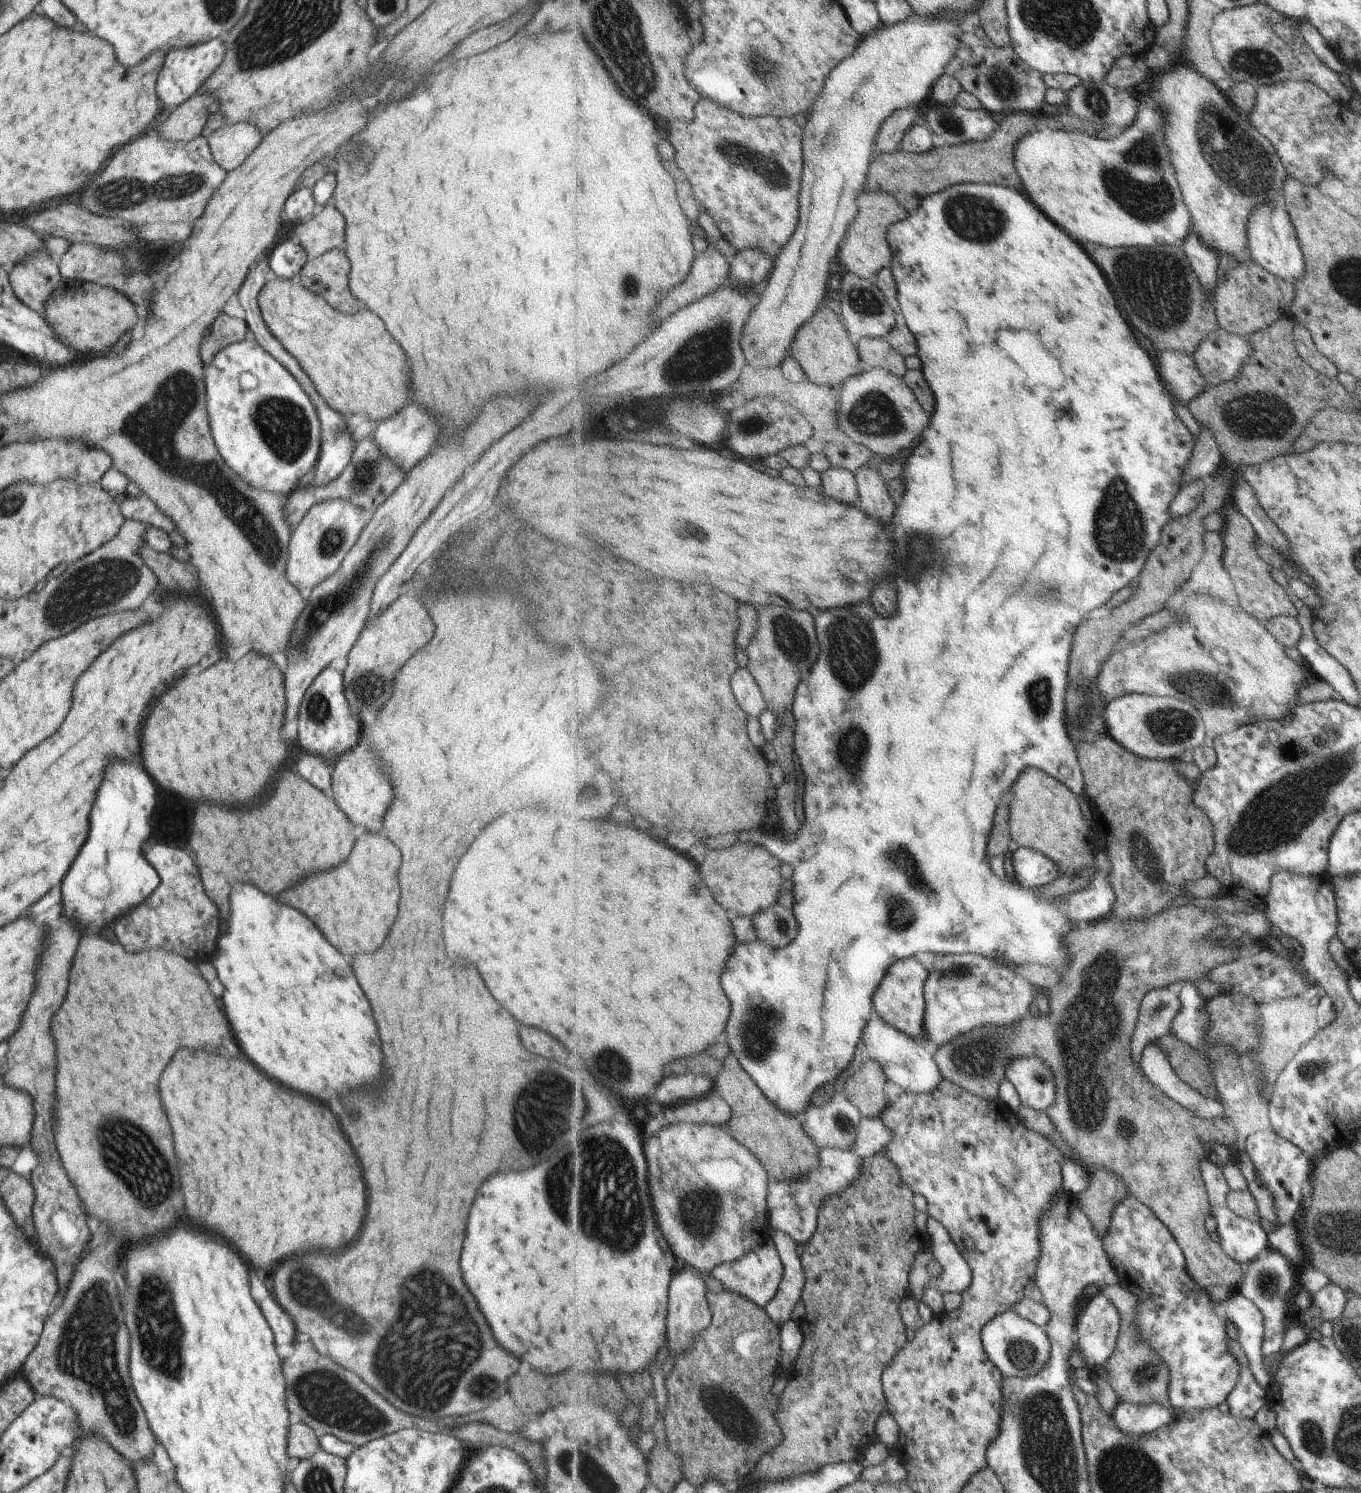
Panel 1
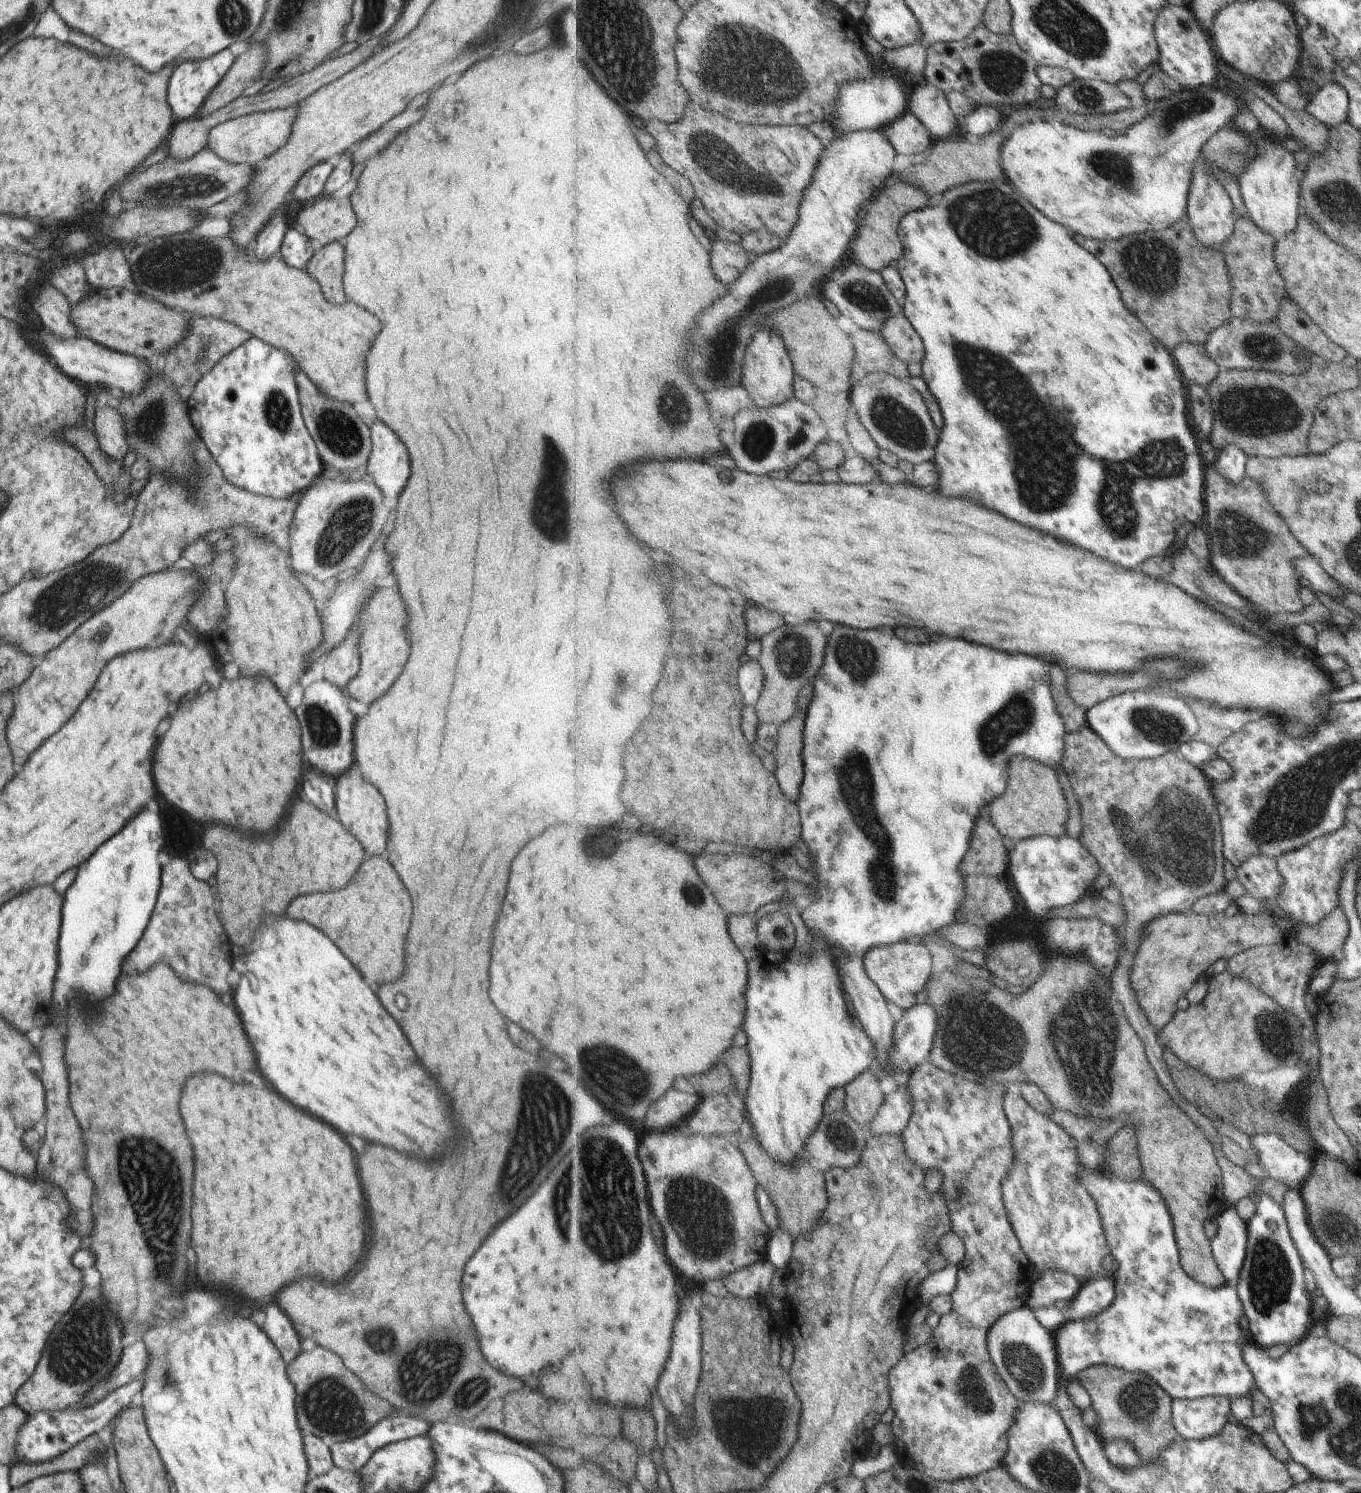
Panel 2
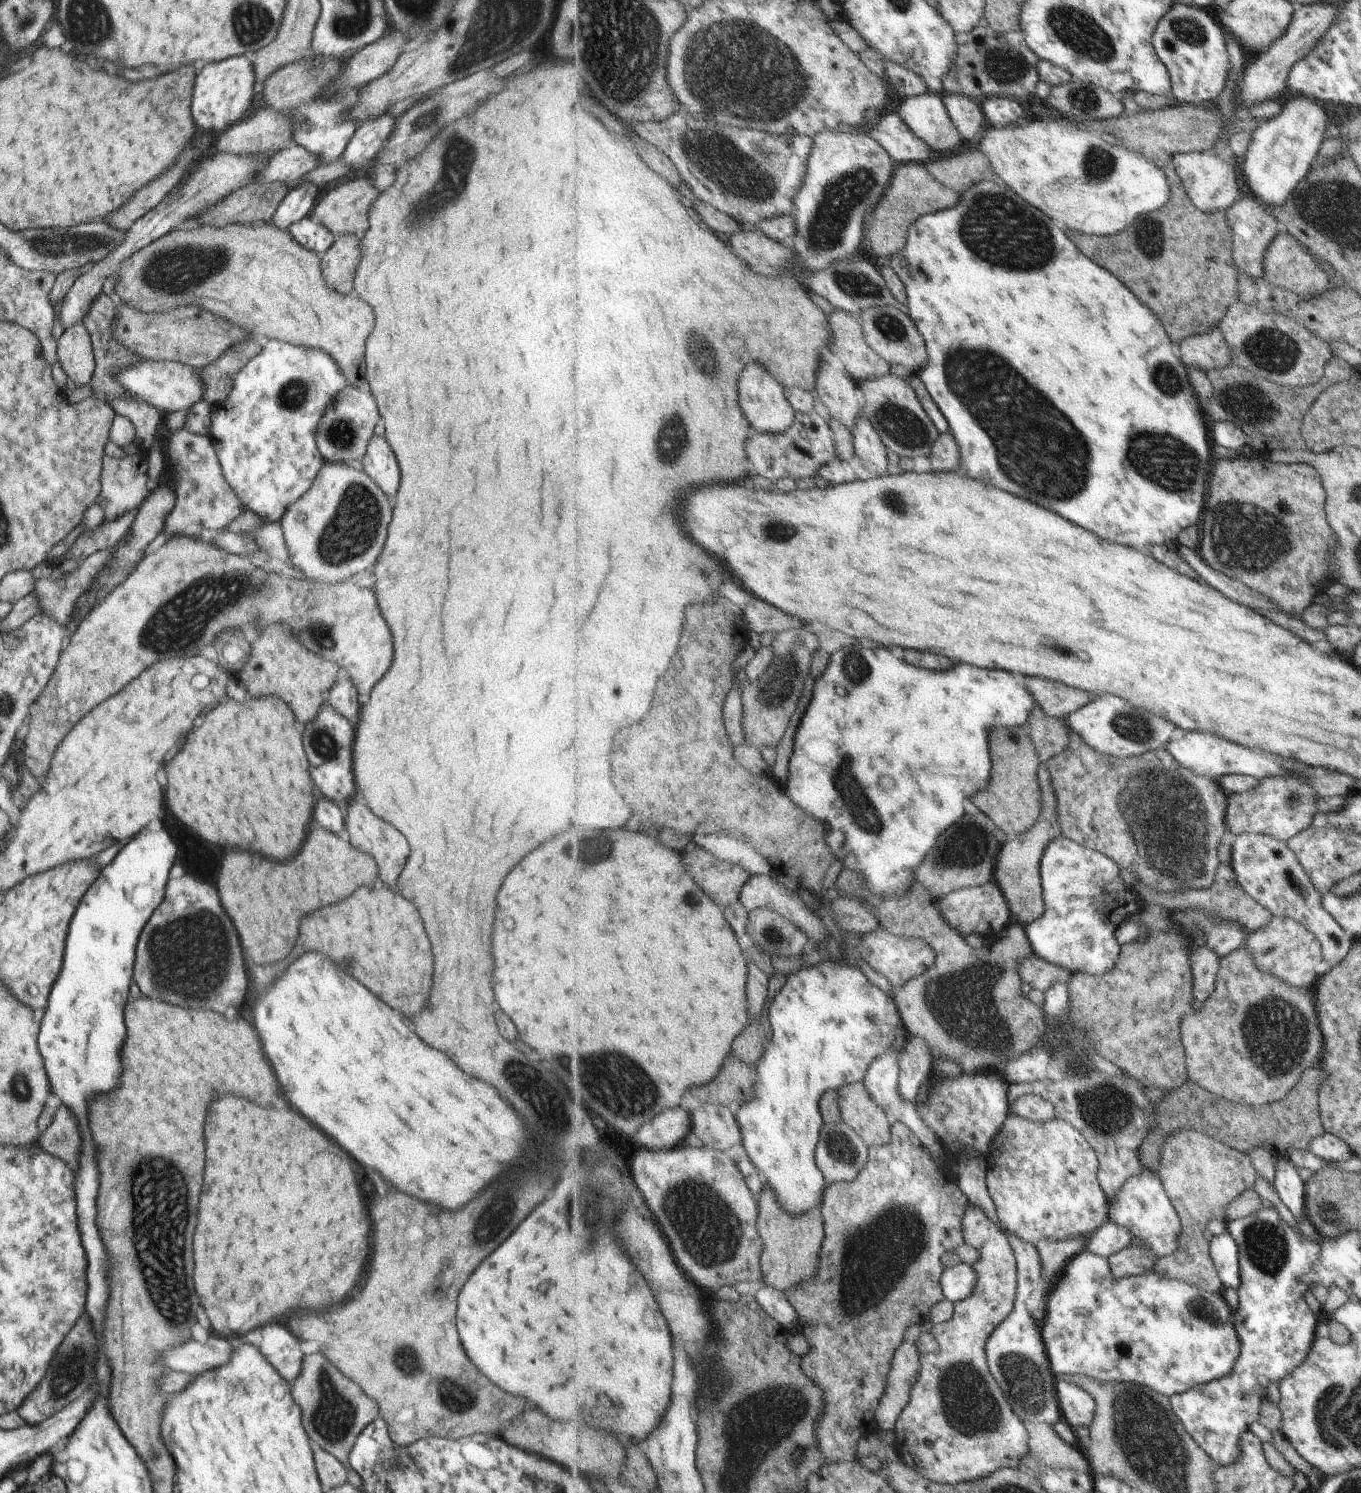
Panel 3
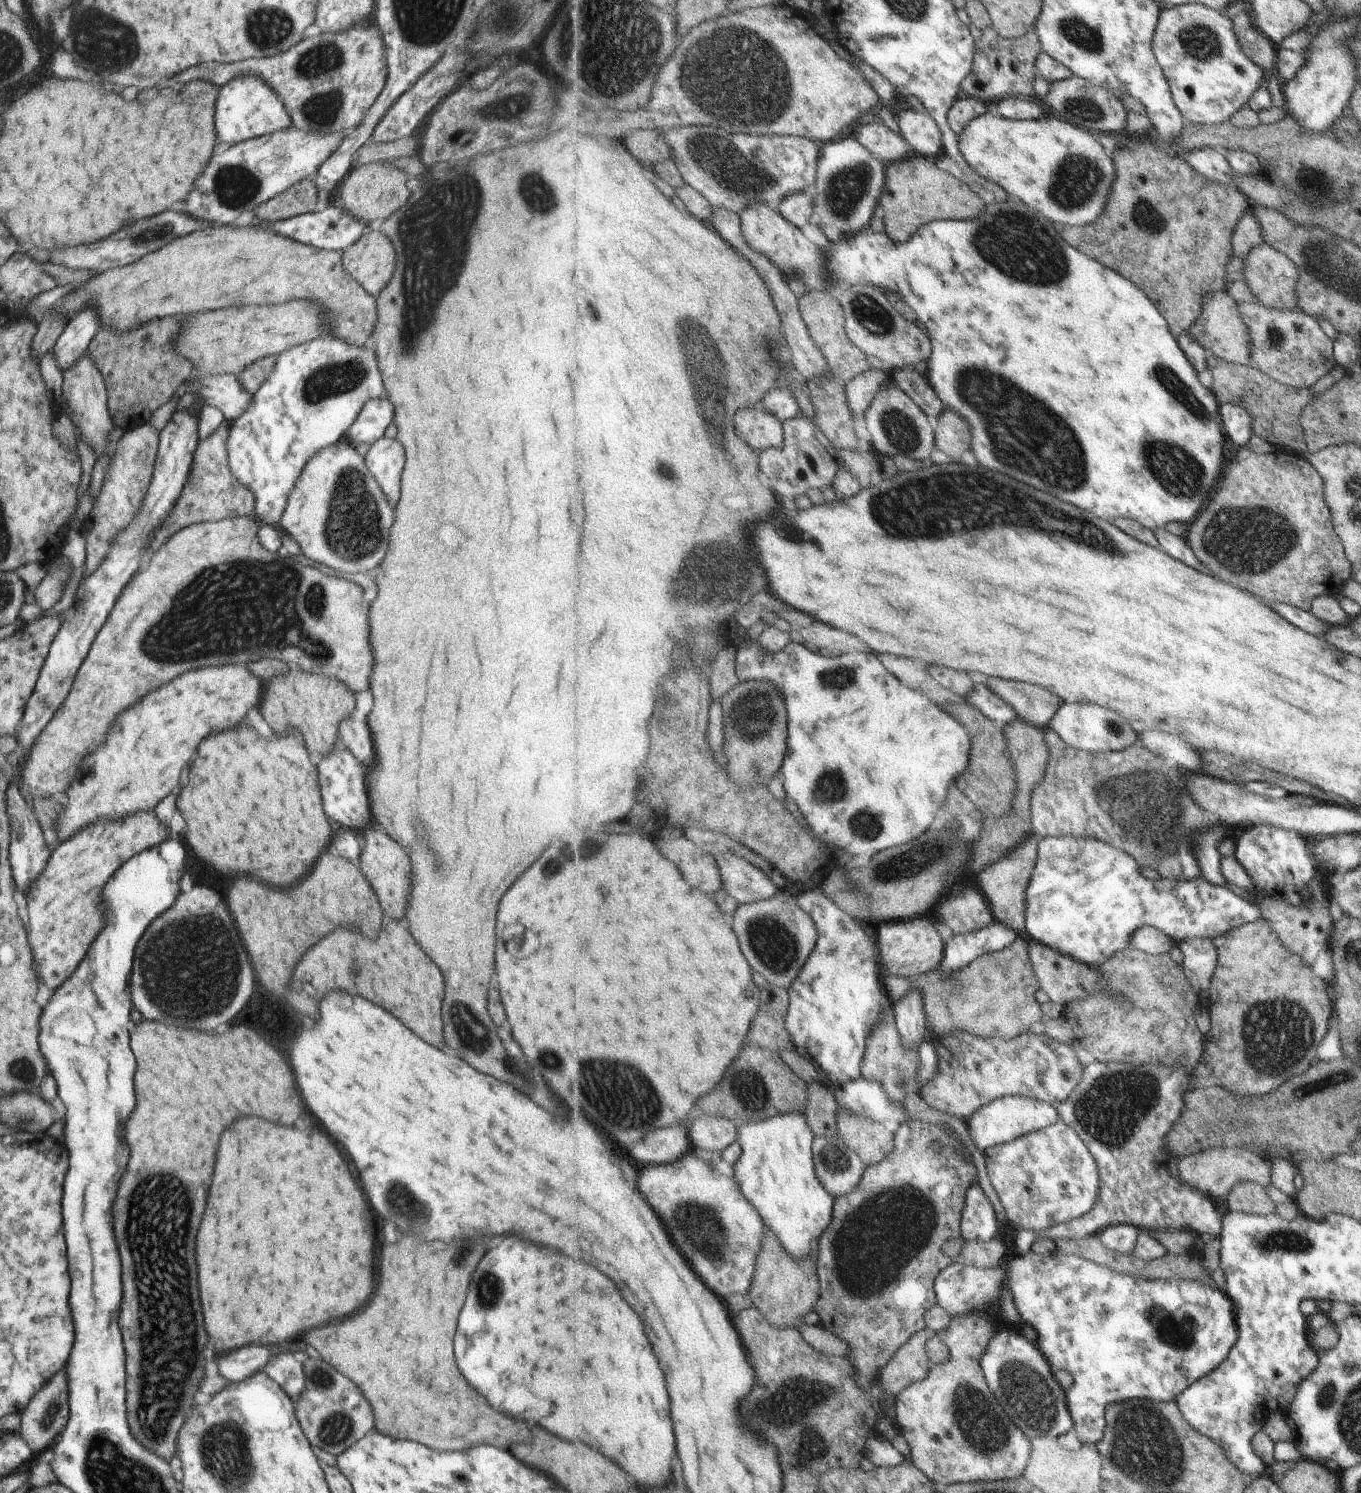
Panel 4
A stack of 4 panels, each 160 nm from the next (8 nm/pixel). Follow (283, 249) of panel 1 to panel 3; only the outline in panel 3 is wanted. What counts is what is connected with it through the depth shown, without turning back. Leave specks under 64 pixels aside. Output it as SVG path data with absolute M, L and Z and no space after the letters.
M307 216L292 222L287 232L297 244L303 245L307 250L315 251L320 257L335 240L335 236L322 227L320 222L313 222Z

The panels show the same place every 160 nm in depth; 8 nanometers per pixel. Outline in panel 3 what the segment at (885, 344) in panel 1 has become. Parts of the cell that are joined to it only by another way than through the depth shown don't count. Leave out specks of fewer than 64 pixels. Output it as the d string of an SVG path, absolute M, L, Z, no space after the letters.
M835 309L829 318L833 332L831 353L840 361L855 382L890 375L891 362L877 354L863 334L859 317L845 310Z

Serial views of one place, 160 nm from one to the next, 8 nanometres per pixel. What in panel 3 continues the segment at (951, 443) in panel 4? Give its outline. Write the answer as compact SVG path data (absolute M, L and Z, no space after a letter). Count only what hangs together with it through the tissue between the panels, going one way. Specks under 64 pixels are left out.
M951 430L940 434L928 459L931 472L945 472L945 470L961 468L961 448Z

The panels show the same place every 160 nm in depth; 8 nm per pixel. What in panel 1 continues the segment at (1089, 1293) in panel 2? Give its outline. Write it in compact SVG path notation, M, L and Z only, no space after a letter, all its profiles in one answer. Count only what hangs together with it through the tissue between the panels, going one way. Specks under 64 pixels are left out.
M1103 1291L1093 1298L1085 1300L1078 1314L1078 1333L1081 1354L1086 1360L1086 1367L1092 1372L1098 1372L1115 1350L1122 1327L1121 1313L1114 1302L1108 1299Z

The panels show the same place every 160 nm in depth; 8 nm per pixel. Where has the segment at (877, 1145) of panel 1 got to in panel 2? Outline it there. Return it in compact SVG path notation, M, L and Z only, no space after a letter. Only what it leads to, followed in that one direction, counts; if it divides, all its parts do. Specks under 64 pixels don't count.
M907 1080L886 1096L884 1105L878 1110L871 1126L870 1136L901 1135L910 1123L914 1111L914 1098Z

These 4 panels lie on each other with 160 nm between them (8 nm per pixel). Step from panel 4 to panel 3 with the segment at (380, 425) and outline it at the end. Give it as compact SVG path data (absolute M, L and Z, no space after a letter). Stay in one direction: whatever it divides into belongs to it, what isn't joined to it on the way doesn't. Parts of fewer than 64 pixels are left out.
M343 387L326 408L316 430L316 445L323 461L346 463L361 460L379 417L376 402L366 387Z

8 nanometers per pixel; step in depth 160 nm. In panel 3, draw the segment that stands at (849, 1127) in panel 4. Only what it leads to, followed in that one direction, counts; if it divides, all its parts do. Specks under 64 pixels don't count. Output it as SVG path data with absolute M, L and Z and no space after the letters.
M864 1082L841 1086L837 1094L841 1122L851 1126L869 1150L891 1142L892 1119L872 1100Z

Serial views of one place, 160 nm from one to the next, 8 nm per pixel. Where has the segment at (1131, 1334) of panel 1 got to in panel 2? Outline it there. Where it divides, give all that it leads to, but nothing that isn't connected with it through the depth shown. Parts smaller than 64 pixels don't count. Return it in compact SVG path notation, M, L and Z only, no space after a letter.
M1106 1365L1087 1366L1074 1378L1078 1391L1089 1397L1098 1416L1095 1430L1105 1446L1114 1441L1127 1441L1136 1447L1141 1463L1154 1463L1162 1452L1179 1438L1174 1423L1174 1399L1143 1373L1130 1373Z

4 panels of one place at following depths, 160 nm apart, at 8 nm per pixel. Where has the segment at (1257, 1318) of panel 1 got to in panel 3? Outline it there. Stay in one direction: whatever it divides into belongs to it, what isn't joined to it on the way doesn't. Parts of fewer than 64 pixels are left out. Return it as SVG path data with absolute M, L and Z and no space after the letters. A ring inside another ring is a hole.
M1147 1171L1129 1179L1118 1196L1111 1200L1110 1220L1128 1228L1136 1238L1151 1247L1159 1261L1179 1250L1182 1222L1158 1172ZM1088 1248L1069 1262L1047 1296L1047 1318L1043 1326L1055 1375L1084 1374L1098 1381L1145 1385L1172 1397L1234 1371L1240 1346L1235 1334L1234 1311L1222 1292L1214 1293L1187 1281L1167 1279L1153 1271L1118 1279L1111 1274L1107 1257L1093 1254ZM1059 1383L1058 1399L1062 1407L1063 1418L1073 1427L1091 1426L1097 1416L1097 1404L1093 1396L1077 1385Z

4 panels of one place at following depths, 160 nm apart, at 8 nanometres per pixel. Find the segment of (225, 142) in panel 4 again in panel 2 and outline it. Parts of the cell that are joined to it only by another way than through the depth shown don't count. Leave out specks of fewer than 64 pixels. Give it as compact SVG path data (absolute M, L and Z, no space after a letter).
M223 49L208 59L203 59L202 61L185 61L178 64L169 77L168 88L166 89L167 102L178 121L191 119L202 110L204 101L212 93L227 70L229 70L233 61L234 58L231 52Z

